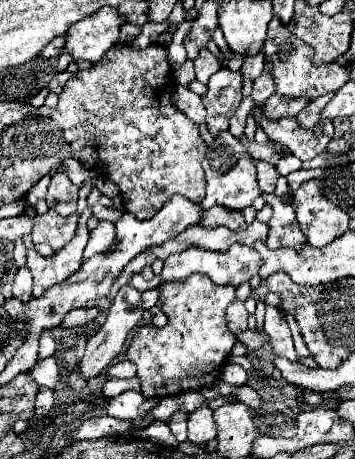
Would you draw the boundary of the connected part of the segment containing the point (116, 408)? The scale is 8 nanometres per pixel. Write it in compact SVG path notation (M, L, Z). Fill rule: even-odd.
M125 391L117 397L107 399L105 413L115 419L139 419L145 417L147 411L151 411L157 403L145 399L139 391Z

